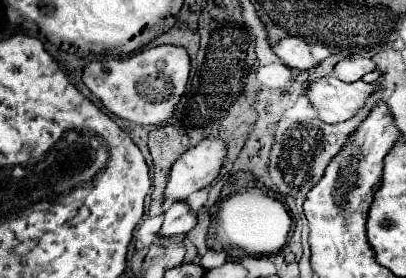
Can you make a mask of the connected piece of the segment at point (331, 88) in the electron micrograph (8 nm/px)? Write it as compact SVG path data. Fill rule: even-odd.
M330 76L312 82L306 90L306 96L318 110L320 120L324 120L326 124L338 124L358 114L368 96L374 94L376 90L380 90L380 84L376 82L368 84L364 80L358 80L346 84L340 82L336 76Z

